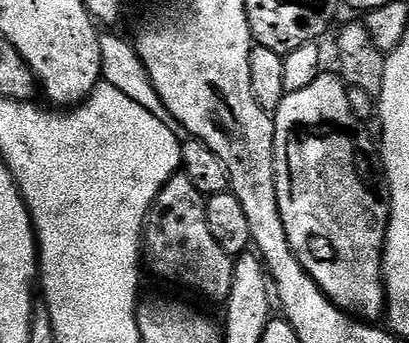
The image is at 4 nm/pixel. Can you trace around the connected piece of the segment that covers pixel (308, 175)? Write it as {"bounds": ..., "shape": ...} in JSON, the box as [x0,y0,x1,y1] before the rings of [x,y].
{"bounds":[273,71,390,322],"shape":[[[323,71],[319,73],[316,80],[312,83],[308,83],[308,87],[302,88],[301,91],[292,91],[286,94],[286,98],[280,103],[280,107],[273,113],[274,119],[274,174],[276,175],[276,199],[278,200],[278,206],[280,207],[280,215],[284,219],[284,231],[288,235],[288,243],[292,247],[292,251],[296,255],[296,259],[300,259],[300,263],[304,267],[304,271],[309,277],[311,277],[316,284],[322,288],[323,293],[334,302],[338,308],[343,309],[344,312],[353,315],[358,319],[365,319],[367,322],[377,322],[377,317],[381,318],[386,311],[386,286],[382,280],[382,253],[386,250],[386,228],[390,222],[390,194],[388,192],[388,182],[384,176],[384,166],[380,160],[379,154],[376,152],[376,141],[369,137],[365,133],[363,122],[356,119],[356,115],[352,111],[352,107],[348,103],[348,95],[346,94],[348,86],[341,76],[335,75],[334,77],[329,71]]]}

